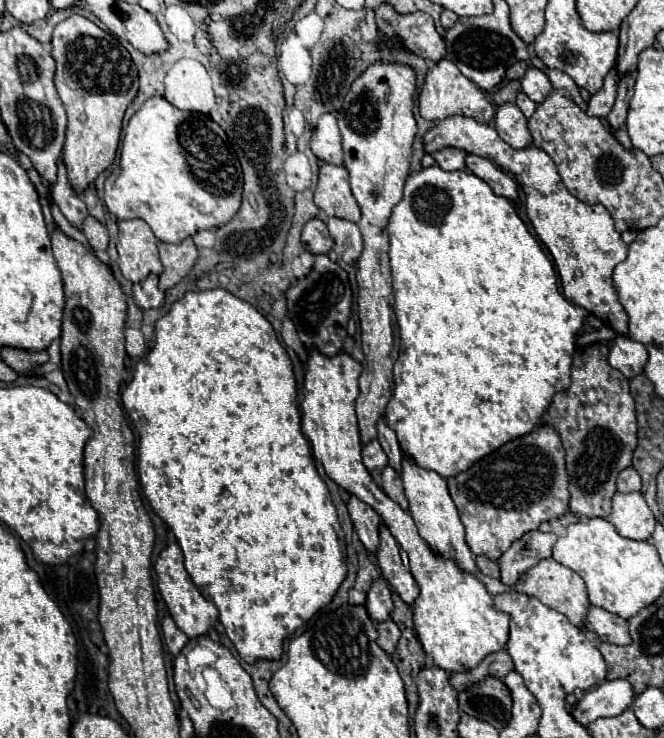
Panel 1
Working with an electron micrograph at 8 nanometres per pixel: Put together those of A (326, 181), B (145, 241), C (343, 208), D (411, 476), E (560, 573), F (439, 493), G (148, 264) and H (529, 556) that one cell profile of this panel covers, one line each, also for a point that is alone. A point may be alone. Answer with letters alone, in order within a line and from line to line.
A C
B G
D F
E
H

